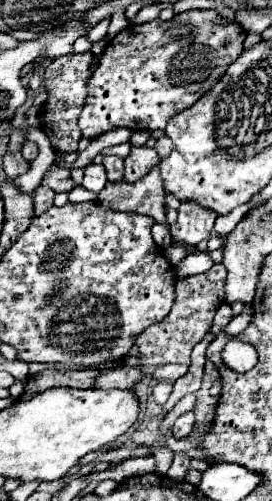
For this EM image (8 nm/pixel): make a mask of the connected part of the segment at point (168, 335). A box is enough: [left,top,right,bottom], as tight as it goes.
[123,265,227,367]

